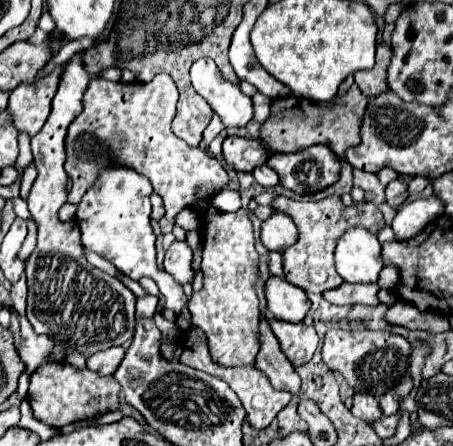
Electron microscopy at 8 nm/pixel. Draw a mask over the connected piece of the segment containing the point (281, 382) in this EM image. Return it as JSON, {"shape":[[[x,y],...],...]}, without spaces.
{"shape":[[[261,313],[259,317],[259,355],[257,355],[255,367],[259,367],[271,379],[271,385],[275,389],[291,391],[293,395],[299,393],[299,387],[301,387],[299,375],[295,373],[295,367],[279,349],[277,337],[273,335],[265,313]]]}

